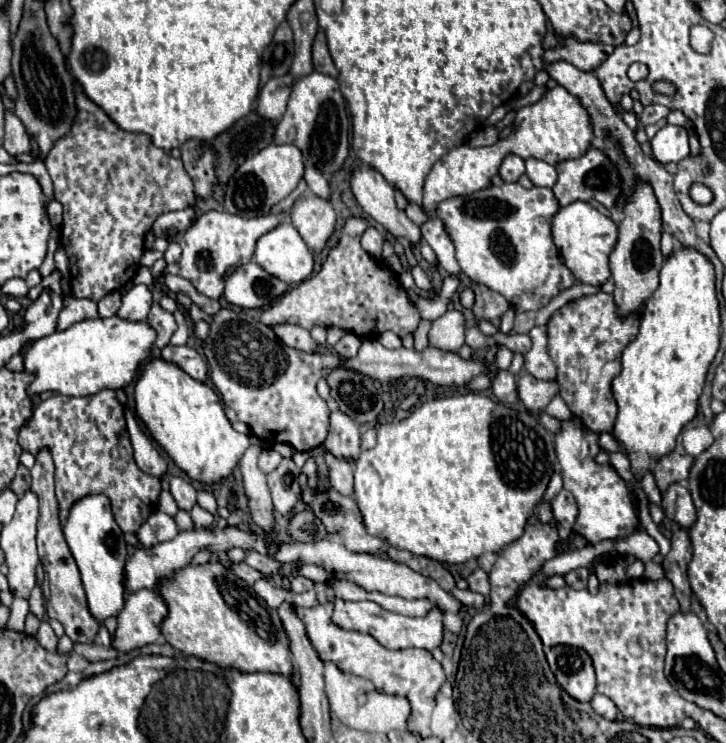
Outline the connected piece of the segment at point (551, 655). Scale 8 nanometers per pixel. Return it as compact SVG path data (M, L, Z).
M554 646L548 654L550 670L558 684L578 702L590 702L596 692L596 678L590 656L572 646Z

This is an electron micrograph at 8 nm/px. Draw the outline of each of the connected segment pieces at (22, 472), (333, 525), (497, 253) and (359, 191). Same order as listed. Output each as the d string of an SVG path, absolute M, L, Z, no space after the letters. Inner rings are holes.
M22 464L18 466L18 472L16 472L10 488L12 488L18 496L22 496L22 494L30 488L30 470L28 470L26 466L22 466Z
M308 482L302 484L302 504L312 510L316 514L316 518L326 526L326 530L334 536L340 536L344 546L350 552L370 552L370 554L384 554L386 552L386 542L376 540L374 536L368 536L368 532L364 532L364 524L362 524L362 516L360 510L356 508L354 498L340 494L338 490L334 490L332 486L316 486L310 488Z
M502 182L500 186L490 186L486 190L478 190L468 196L458 196L440 202L436 210L430 212L430 216L442 220L454 248L456 248L456 260L462 268L462 272L472 280L480 282L494 292L500 292L510 306L516 312L522 310L538 310L550 302L562 288L570 288L574 284L572 272L560 262L558 248L552 242L550 234L550 218L556 214L560 206L556 204L556 198L552 196L550 188L522 188L516 184Z
M356 168L350 176L350 188L362 210L382 224L396 238L404 236L412 244L420 240L420 228L396 208L394 188L374 168Z

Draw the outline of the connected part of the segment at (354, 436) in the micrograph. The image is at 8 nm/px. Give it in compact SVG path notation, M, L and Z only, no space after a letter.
M340 410L330 412L330 430L324 444L334 456L356 460L360 454L360 426Z

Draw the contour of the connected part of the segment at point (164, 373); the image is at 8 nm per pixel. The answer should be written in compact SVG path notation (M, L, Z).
M154 358L142 368L134 386L134 400L136 414L146 424L152 438L192 480L212 484L226 478L248 446L258 444L264 448L264 442L254 434L240 434L232 428L218 394L210 386L194 380L164 358Z

